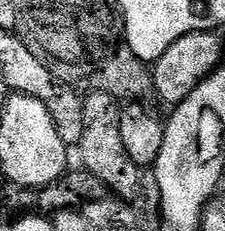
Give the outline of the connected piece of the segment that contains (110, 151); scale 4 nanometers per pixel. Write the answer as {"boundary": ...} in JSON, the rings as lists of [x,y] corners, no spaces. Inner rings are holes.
{"boundary":[[[109,94],[87,95],[88,99],[82,102],[82,140],[78,147],[78,153],[82,161],[83,169],[92,173],[94,177],[104,184],[115,197],[121,200],[132,200],[141,193],[140,176],[141,167],[132,163],[126,156],[126,150],[122,148],[122,134],[120,132],[120,111],[117,99]]]}

